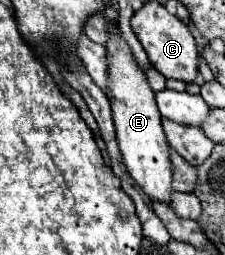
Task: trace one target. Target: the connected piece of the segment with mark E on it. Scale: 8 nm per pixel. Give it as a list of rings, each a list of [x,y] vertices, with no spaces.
[[[109,38],[109,100],[113,110],[113,122],[117,130],[117,144],[123,154],[123,162],[131,178],[139,188],[157,202],[171,204],[173,168],[169,158],[169,144],[161,128],[161,114],[155,106],[155,92],[149,88],[145,74],[133,60],[133,54],[123,38]]]

